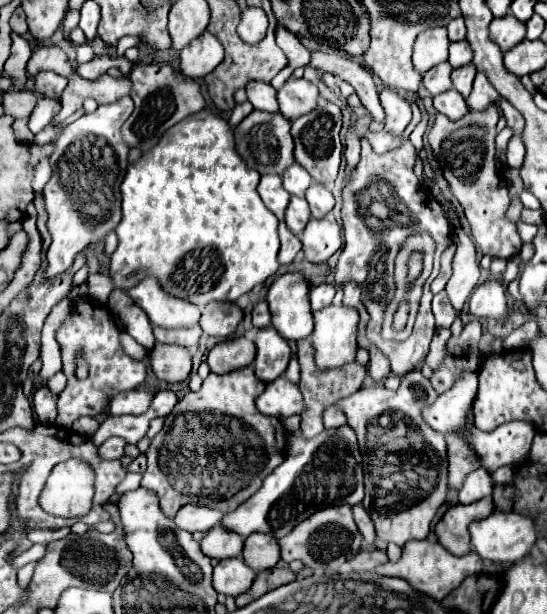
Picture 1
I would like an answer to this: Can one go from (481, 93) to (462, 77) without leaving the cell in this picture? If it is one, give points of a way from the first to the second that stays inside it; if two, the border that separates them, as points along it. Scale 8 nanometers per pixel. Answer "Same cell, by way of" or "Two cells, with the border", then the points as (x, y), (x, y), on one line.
Two cells, with the border (465, 99), (470, 95), (470, 92), (472, 91), (473, 83), (477, 72)

